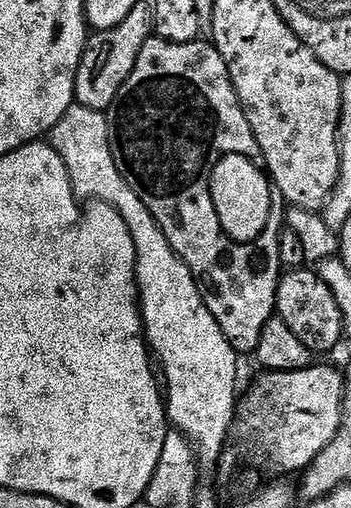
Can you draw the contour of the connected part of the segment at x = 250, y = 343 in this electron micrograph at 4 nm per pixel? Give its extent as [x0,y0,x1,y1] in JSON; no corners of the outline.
[107,36,287,355]

